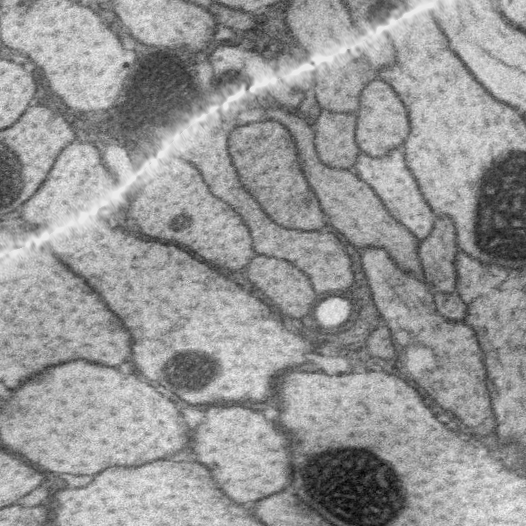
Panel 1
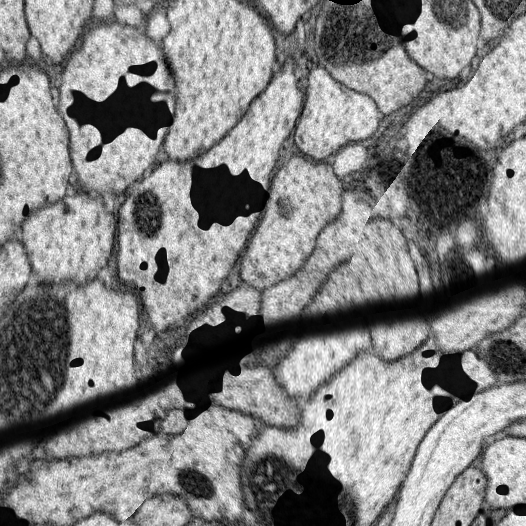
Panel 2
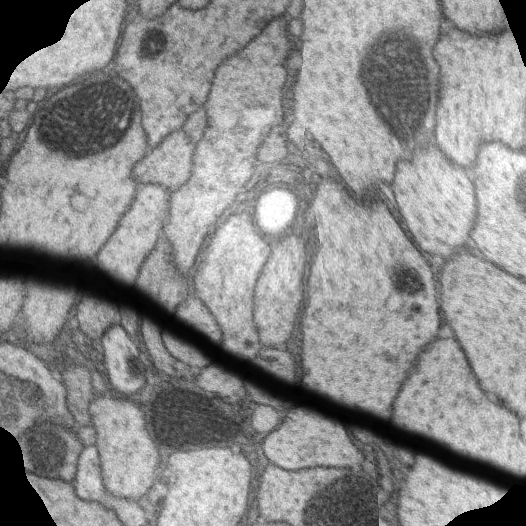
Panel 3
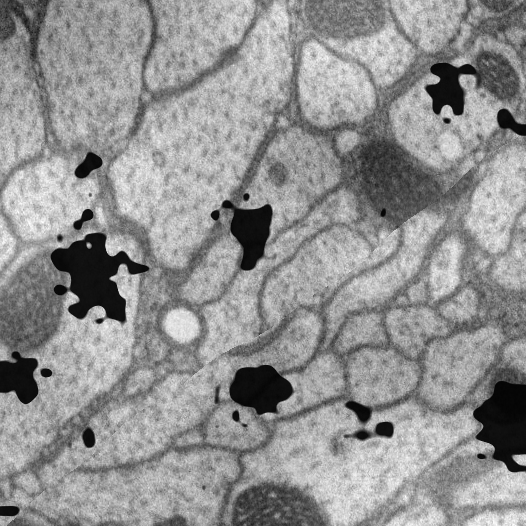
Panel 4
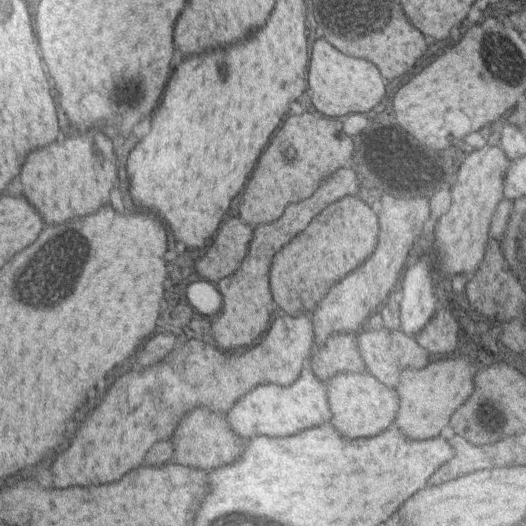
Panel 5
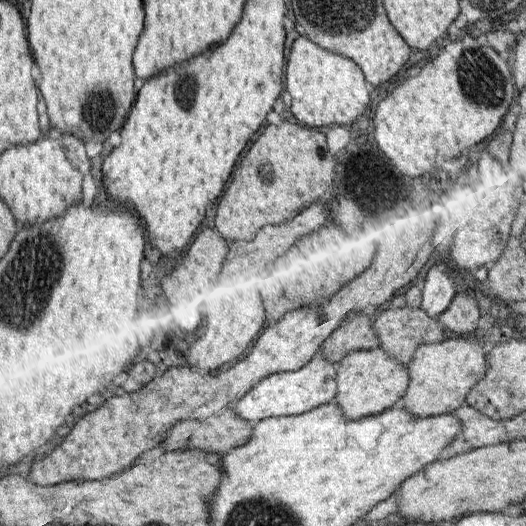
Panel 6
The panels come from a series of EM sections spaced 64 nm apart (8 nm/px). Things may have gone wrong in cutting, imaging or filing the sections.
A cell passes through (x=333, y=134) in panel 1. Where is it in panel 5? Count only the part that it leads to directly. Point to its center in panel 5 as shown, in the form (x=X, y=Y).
(x=344, y=354)

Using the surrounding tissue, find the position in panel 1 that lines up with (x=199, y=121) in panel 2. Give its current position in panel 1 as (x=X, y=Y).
(x=82, y=332)

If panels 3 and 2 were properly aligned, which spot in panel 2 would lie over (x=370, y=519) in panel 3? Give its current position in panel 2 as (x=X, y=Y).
(x=334, y=13)

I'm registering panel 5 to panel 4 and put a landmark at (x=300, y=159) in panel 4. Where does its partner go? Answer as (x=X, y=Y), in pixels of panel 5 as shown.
(x=312, y=142)

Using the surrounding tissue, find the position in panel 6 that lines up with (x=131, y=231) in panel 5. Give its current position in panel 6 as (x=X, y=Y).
(x=105, y=242)

